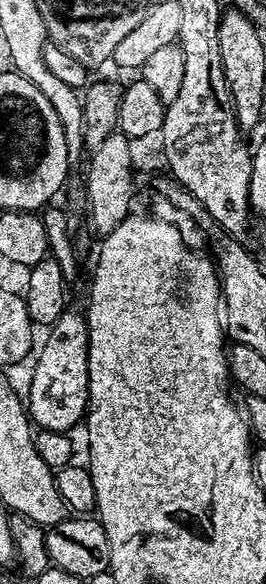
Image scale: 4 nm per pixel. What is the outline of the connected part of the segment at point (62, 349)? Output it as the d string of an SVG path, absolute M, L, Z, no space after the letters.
M65 308L58 321L49 326L49 331L40 353L35 356L34 381L30 381L30 389L26 396L26 410L31 422L37 428L71 432L76 422L85 418L88 409L88 323L87 316L80 310Z

